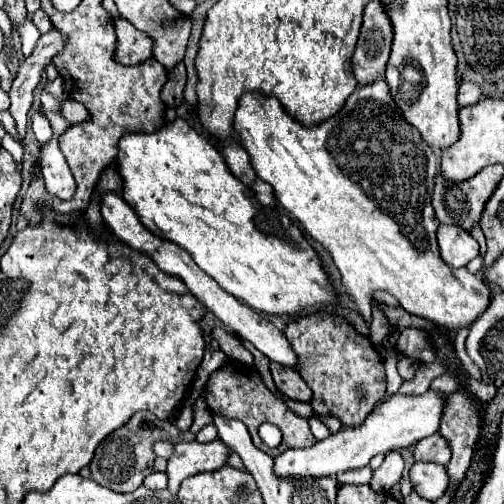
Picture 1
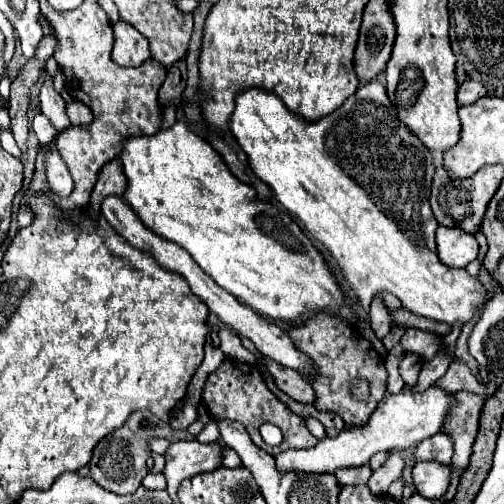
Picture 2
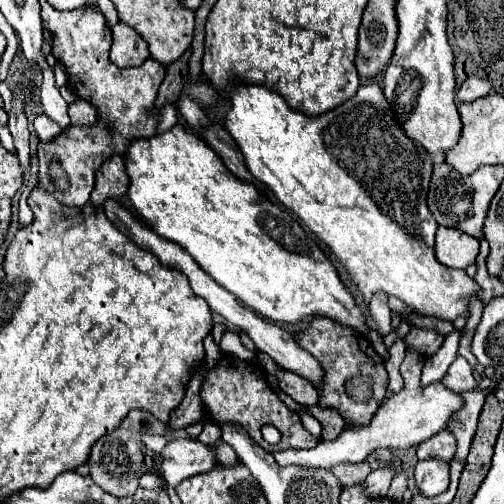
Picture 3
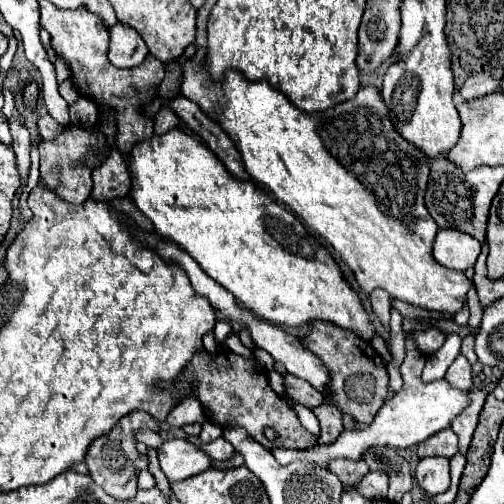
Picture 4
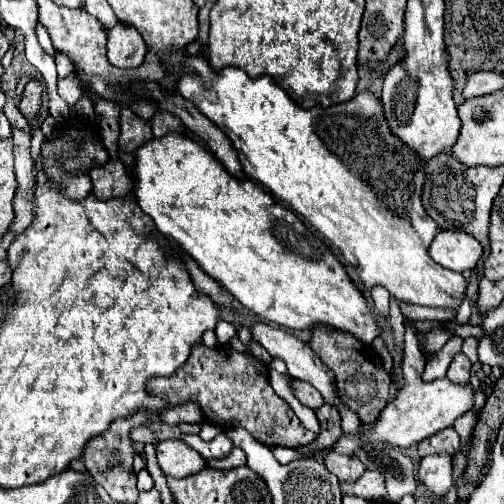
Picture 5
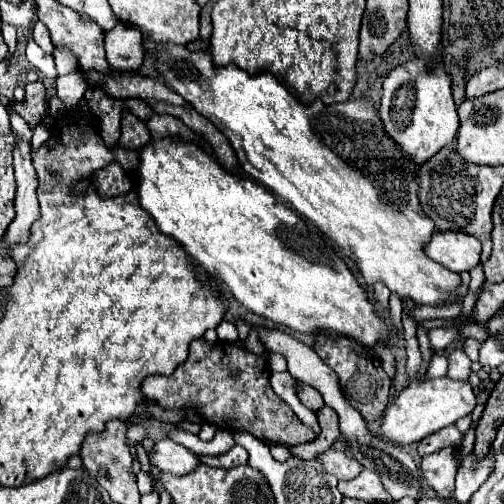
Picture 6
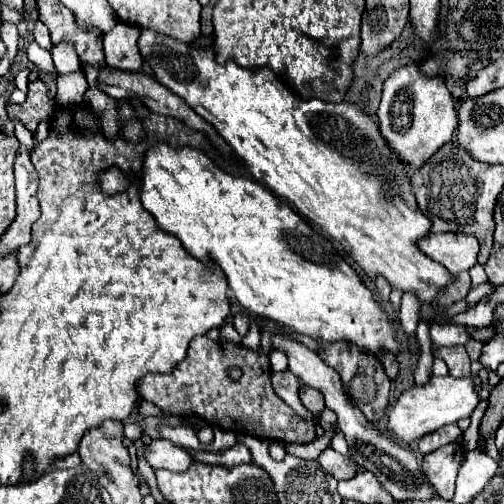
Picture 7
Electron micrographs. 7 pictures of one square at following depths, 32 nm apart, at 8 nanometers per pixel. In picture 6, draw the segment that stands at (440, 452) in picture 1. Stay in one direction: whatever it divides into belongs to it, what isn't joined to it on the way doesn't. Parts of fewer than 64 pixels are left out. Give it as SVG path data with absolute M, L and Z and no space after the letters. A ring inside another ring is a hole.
M448 426L448 428L442 428L440 432L434 432L432 436L420 440L418 454L426 456L426 454L434 454L442 448L456 448L458 450L460 444L462 444L462 434L454 426Z

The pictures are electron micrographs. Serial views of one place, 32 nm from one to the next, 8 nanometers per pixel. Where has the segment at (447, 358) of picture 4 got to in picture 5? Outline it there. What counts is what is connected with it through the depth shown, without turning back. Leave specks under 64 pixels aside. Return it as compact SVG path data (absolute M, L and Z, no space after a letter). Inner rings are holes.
M454 334L440 352L436 352L436 354L432 354L428 358L426 368L424 368L424 374L422 374L422 380L424 382L430 382L434 378L444 378L446 376L446 370L450 366L450 360L460 352L460 348L462 348L462 338Z

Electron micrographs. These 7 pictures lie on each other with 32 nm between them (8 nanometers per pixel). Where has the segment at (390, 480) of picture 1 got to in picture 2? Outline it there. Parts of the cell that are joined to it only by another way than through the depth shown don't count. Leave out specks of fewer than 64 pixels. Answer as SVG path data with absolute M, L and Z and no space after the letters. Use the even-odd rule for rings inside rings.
M392 452L388 456L388 460L378 470L372 472L372 476L368 480L368 486L376 494L386 494L390 484L402 476L402 470L404 470L404 460L400 458L398 452Z

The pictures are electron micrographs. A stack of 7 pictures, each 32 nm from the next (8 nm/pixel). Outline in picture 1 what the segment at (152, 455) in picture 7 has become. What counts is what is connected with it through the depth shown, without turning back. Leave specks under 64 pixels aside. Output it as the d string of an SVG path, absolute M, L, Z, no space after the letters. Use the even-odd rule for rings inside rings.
M212 440L206 444L200 442L180 442L174 446L174 456L168 460L168 490L178 492L180 482L198 472L212 472L226 466L230 448L222 440Z

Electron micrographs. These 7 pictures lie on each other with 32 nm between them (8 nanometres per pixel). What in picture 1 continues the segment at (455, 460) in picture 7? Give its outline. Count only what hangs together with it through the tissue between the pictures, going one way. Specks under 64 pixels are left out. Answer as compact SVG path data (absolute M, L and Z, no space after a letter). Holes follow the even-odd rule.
M416 462L410 468L410 482L414 486L414 492L418 492L422 498L434 502L444 494L446 486L448 486L446 468L432 464L432 462Z

